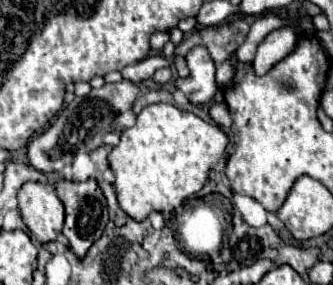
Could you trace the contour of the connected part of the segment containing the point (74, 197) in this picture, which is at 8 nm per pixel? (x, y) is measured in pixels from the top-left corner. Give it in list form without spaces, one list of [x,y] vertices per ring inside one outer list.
[[[88,179],[84,183],[70,183],[70,181],[58,181],[56,183],[56,193],[58,199],[62,201],[66,209],[66,221],[62,227],[62,235],[68,239],[68,247],[76,253],[78,259],[84,259],[86,251],[96,243],[108,223],[108,209],[106,209],[106,199],[94,179]]]

